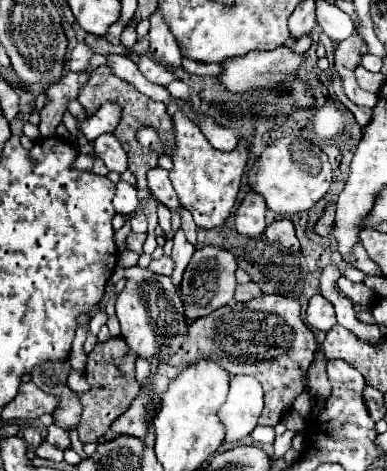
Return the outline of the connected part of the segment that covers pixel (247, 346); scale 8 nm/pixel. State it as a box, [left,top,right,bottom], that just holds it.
[100,294,316,440]

